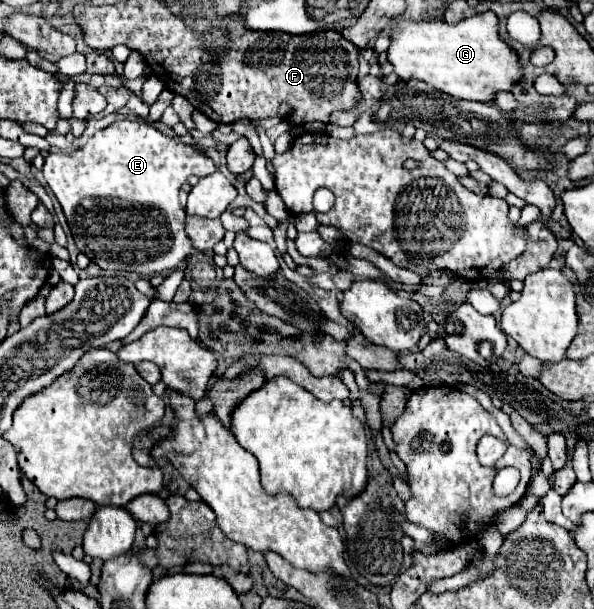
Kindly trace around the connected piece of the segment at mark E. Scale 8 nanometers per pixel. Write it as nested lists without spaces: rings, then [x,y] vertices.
[[[132,118],[116,120],[108,128],[96,132],[86,142],[86,146],[78,148],[72,154],[50,152],[42,168],[50,190],[54,192],[66,214],[78,250],[84,252],[102,270],[126,270],[144,276],[174,270],[180,262],[186,260],[186,256],[190,256],[192,246],[184,232],[186,212],[180,208],[178,192],[190,174],[204,178],[214,170],[216,166],[206,152],[194,148],[192,144],[174,140],[154,126]]]

